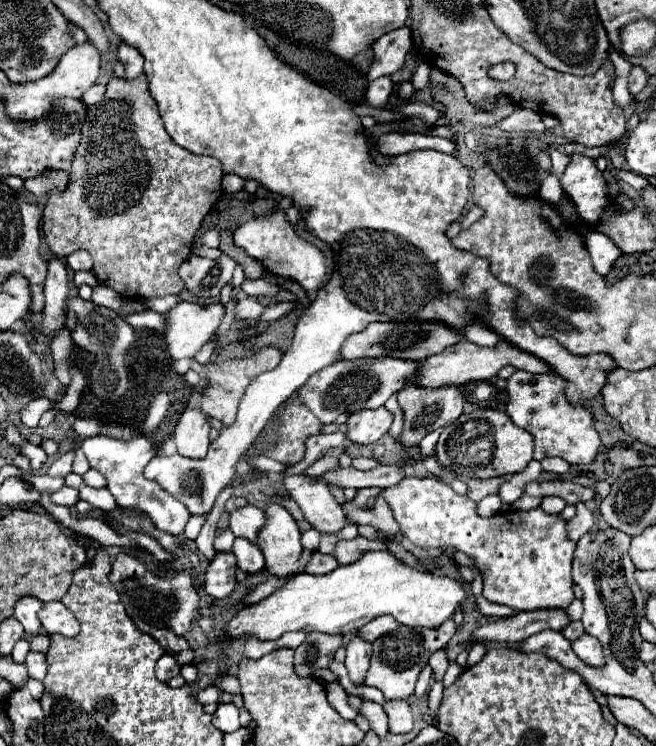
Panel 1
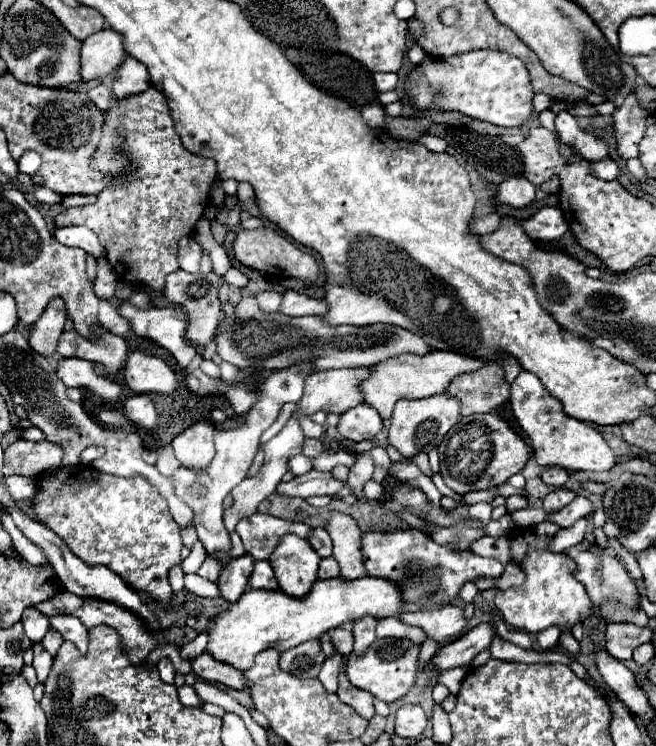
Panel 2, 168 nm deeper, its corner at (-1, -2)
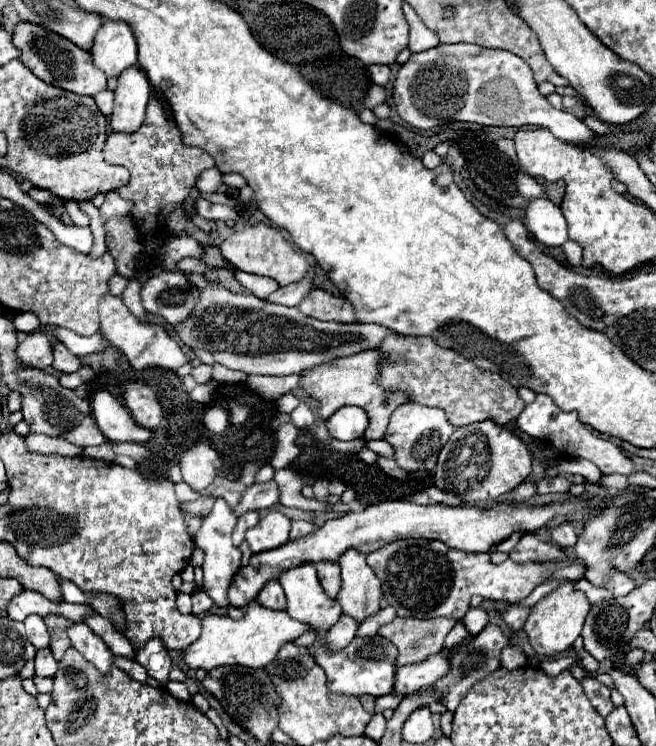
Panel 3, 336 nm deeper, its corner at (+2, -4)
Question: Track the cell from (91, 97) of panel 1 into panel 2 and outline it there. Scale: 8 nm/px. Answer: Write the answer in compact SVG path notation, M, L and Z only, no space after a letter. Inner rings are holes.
M100 83L100 85L96 85L94 89L90 89L88 91L88 95L94 99L94 103L96 103L96 107L98 109L108 109L110 107L110 99L112 99L112 91L110 91L110 87L108 85L104 85L104 83Z

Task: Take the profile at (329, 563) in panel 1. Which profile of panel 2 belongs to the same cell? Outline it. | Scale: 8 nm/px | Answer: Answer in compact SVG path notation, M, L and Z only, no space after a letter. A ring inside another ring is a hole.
M326 557L320 561L320 569L318 569L318 579L336 579L340 577L340 567L334 561L334 557Z

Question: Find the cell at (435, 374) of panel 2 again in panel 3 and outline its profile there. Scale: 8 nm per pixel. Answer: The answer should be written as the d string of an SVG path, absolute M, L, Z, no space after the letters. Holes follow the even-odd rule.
M379 349L361 351L359 355L343 357L343 359L337 359L333 363L305 371L301 375L301 387L305 389L307 395L311 395L313 399L319 401L319 405L321 405L319 413L323 419L327 419L333 411L337 411L339 407L345 407L345 405L355 405L355 407L365 409L369 415L369 427L367 427L365 437L369 441L379 441L385 437L385 429L389 425L389 417L395 411L395 407L409 401L409 395L399 393L399 391L397 393L385 391L379 385L379 375L381 375L379 365L381 365L381 351Z

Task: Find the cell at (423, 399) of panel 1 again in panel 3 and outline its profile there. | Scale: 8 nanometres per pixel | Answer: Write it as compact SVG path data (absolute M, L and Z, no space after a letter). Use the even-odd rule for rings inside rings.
M409 401L393 411L391 423L389 423L387 433L385 433L385 441L393 445L395 461L401 469L405 469L405 471L417 471L417 469L431 471L437 463L437 455L439 455L441 447L447 443L447 439L451 437L453 431L455 431L455 427L447 421L445 411Z

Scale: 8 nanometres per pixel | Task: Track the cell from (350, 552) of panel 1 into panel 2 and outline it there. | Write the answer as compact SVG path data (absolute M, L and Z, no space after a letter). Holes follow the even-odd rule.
M406 529L406 531L388 531L388 533L378 533L378 531L370 531L362 537L362 555L364 555L364 565L366 571L372 577L384 577L388 581L396 581L402 591L402 597L406 603L412 605L420 605L420 607L430 607L430 605L448 605L452 603L458 595L460 589L466 581L476 581L480 577L484 579L498 579L504 573L504 565L496 559L490 557L480 557L472 551L458 551L452 549L448 545L438 545L434 543L428 535L424 535L422 531L414 531L414 529Z

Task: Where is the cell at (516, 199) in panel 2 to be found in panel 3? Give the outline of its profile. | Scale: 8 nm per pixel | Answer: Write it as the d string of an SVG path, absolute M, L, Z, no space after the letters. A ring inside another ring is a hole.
M519 173L519 175L517 175L515 187L517 187L517 191L519 191L523 197L529 197L529 199L537 199L537 197L545 195L545 189L543 189L531 175L525 175L525 173Z

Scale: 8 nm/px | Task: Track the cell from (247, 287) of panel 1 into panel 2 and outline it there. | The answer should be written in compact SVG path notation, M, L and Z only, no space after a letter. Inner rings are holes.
M230 267L224 277L226 277L226 281L228 281L230 285L234 285L234 287L246 287L246 285L248 285L248 277L244 277L244 273L238 271L236 267Z

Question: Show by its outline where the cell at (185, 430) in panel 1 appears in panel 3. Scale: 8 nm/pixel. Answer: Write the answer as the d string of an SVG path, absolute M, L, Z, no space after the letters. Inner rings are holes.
M203 441L193 443L189 449L185 449L179 455L183 481L191 485L195 491L203 491L207 485L211 485L215 477L217 461L219 461L219 453L211 445Z

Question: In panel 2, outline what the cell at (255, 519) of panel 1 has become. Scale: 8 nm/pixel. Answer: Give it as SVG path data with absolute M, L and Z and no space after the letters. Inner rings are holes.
M254 513L252 517L236 525L236 533L240 535L248 555L256 557L256 561L268 559L284 535L291 533L306 537L306 531L308 527L302 523L264 515L264 513Z

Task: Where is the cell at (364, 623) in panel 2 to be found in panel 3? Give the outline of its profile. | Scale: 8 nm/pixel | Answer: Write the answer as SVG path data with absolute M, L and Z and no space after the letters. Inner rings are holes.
M345 551L337 563L341 567L341 591L335 601L345 615L363 623L381 609L381 583L359 551Z

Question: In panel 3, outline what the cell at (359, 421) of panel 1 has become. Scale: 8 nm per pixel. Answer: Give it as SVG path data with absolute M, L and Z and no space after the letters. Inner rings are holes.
M341 407L327 419L327 429L331 437L339 441L353 441L363 437L369 425L369 417L361 407Z

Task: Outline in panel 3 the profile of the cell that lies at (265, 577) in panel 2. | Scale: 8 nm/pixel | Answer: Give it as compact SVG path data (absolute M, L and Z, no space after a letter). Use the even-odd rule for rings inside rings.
M279 581L265 583L265 587L257 595L257 603L261 603L263 607L269 607L269 609L285 609L287 601L285 601L285 593L283 593Z

